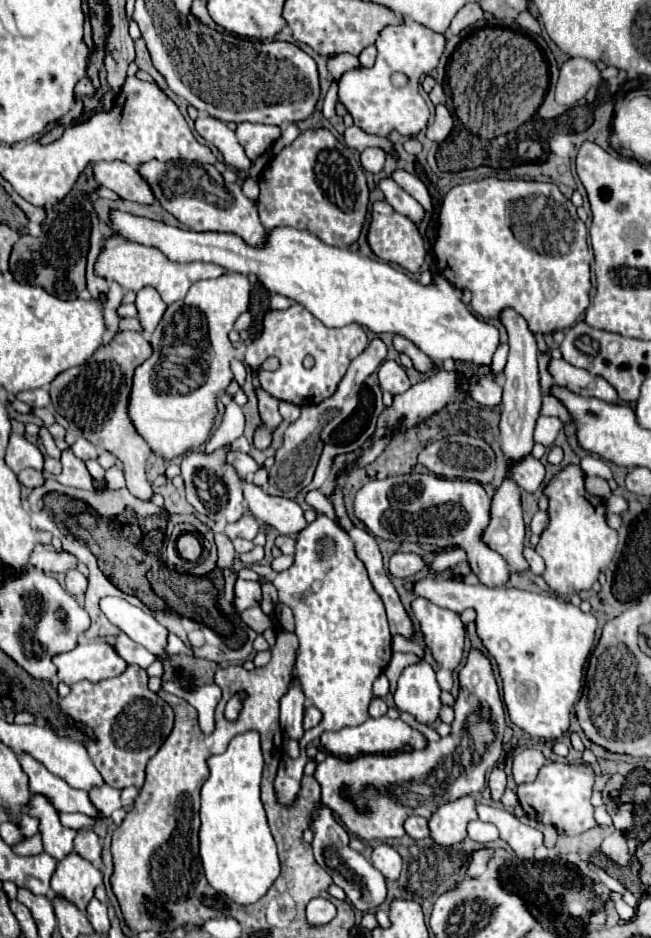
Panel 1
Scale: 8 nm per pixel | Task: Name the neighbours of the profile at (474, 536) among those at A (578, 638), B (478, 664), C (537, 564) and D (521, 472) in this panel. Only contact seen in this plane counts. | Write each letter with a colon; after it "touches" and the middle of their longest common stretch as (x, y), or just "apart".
A: touches (490, 586)
B: apart
C: apart
D: apart

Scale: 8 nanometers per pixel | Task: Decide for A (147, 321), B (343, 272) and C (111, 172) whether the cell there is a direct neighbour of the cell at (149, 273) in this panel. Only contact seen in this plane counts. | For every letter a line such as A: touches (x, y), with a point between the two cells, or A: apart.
A: touches (155, 290)
B: touches (166, 256)
C: apart

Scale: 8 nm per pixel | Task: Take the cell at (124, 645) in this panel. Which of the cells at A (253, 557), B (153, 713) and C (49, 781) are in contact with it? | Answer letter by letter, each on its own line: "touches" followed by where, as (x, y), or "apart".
A: apart
B: touches (137, 665)
C: apart

